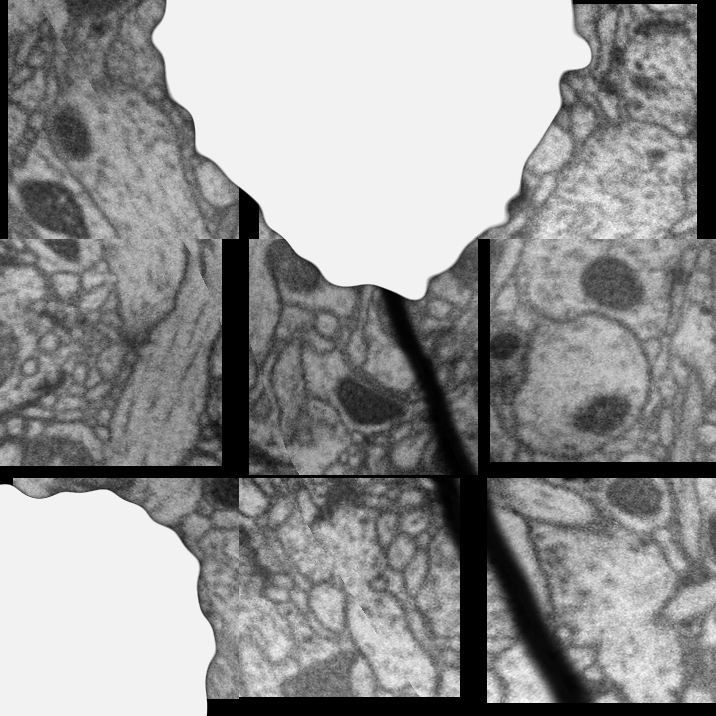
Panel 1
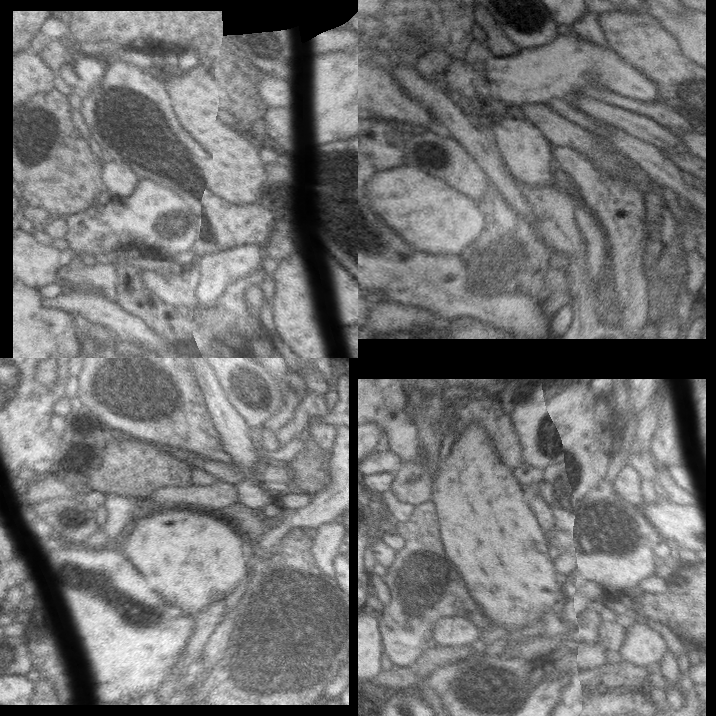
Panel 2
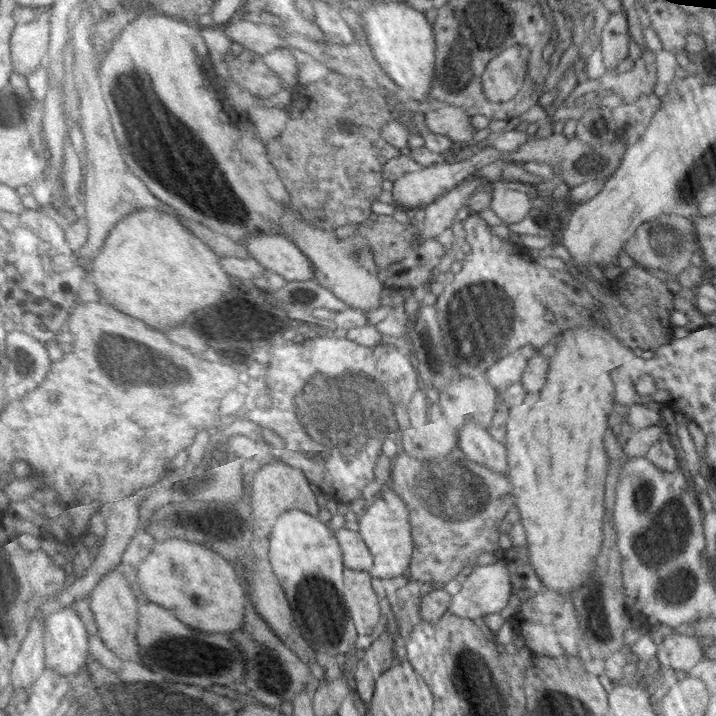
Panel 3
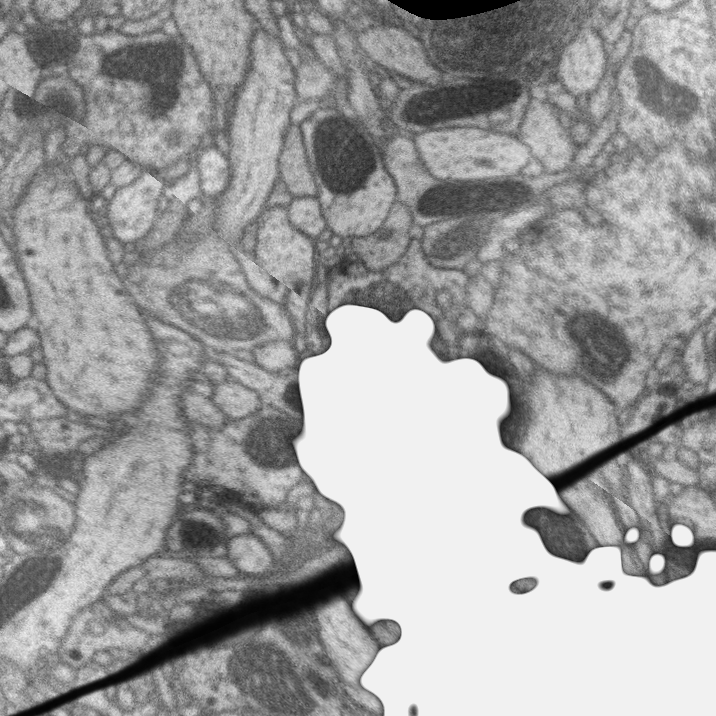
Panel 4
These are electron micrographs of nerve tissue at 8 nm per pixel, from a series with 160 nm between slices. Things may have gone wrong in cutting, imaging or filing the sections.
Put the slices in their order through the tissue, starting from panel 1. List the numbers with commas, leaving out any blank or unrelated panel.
1, 4, 3, 2

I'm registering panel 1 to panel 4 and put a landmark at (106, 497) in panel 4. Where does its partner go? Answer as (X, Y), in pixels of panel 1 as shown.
(135, 442)

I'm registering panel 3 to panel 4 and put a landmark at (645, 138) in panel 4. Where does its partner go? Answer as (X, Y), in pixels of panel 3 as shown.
(21, 564)

